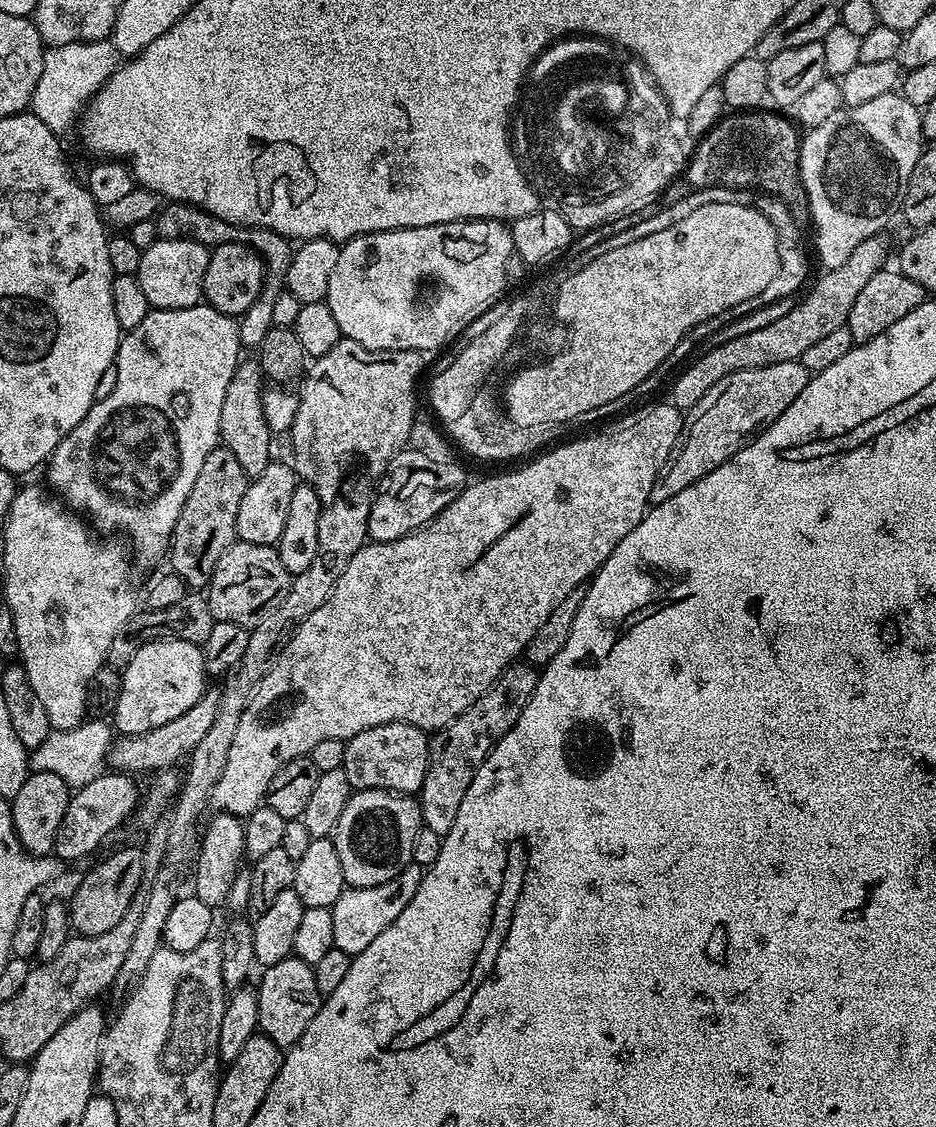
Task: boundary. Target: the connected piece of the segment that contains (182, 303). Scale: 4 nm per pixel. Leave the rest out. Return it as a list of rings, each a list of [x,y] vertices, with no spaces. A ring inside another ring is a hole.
[[[179,236],[169,240],[157,239],[154,246],[141,252],[135,277],[146,293],[149,309],[161,312],[182,312],[204,300],[206,262],[210,249],[205,244]]]

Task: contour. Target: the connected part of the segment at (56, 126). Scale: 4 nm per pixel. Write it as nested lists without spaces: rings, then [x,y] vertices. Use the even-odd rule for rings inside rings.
[[[111,39],[49,47],[44,53],[42,74],[32,95],[30,111],[42,118],[42,122],[46,122],[52,132],[65,134],[71,128],[73,131],[92,97],[116,73],[121,63],[122,57]]]

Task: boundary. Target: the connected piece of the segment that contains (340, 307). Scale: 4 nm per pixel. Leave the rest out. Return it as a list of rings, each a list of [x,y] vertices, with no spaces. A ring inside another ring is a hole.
[[[455,220],[449,224],[435,224],[434,226],[418,226],[417,228],[399,228],[398,230],[386,230],[385,232],[371,232],[370,234],[362,234],[356,236],[352,240],[343,241],[340,244],[340,253],[338,254],[338,263],[334,266],[334,274],[330,274],[330,290],[328,291],[328,298],[326,303],[330,306],[330,310],[334,313],[334,319],[338,322],[338,330],[341,337],[346,340],[353,340],[362,346],[366,346],[375,352],[393,352],[394,350],[422,350],[429,354],[435,353],[435,348],[440,348],[447,342],[451,336],[459,337],[463,333],[468,324],[474,322],[476,318],[484,312],[490,310],[496,303],[498,303],[505,295],[504,288],[508,284],[506,278],[506,262],[514,255],[512,250],[512,233],[507,223],[498,220]]]

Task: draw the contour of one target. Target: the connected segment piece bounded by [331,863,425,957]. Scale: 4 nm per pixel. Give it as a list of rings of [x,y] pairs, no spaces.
[[[410,863],[403,868],[390,882],[382,882],[382,886],[362,886],[361,888],[345,887],[342,894],[338,894],[338,902],[331,906],[332,917],[334,918],[334,948],[342,950],[348,956],[354,957],[362,954],[382,930],[406,910],[410,903],[410,898],[418,891],[418,886],[422,882],[425,869],[418,864]]]

